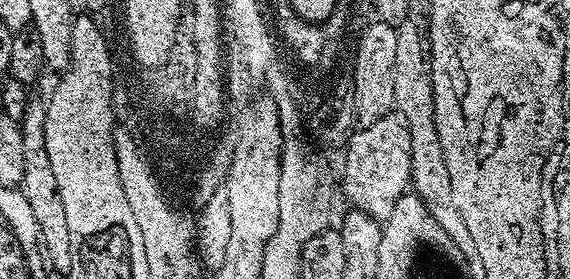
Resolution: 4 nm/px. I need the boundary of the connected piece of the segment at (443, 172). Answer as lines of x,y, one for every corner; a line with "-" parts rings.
414,21
399,23
396,28
396,66
392,73
394,91
394,111
406,121
408,137
412,137
412,161
410,177
413,194
419,195
432,217
440,224
440,229
452,237
456,249
468,258
478,255
476,245
472,245
472,233
468,233
468,225
464,225
464,217
460,217
460,209
456,209
456,197
452,197
452,177
448,177
448,165
444,161
444,153
440,149
440,133
434,120
434,86
430,72
430,56
428,43
418,32

